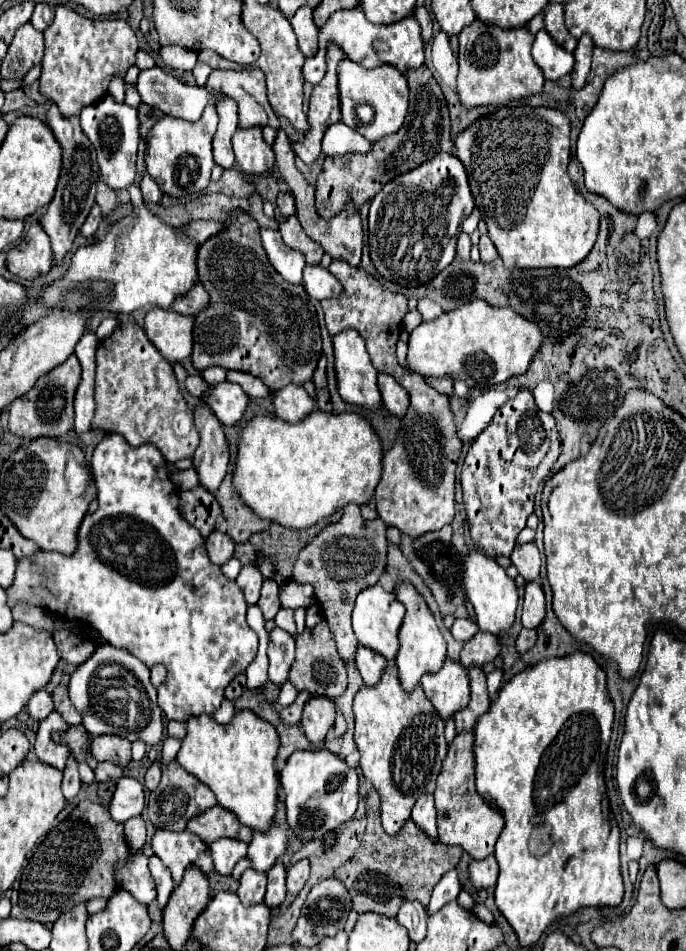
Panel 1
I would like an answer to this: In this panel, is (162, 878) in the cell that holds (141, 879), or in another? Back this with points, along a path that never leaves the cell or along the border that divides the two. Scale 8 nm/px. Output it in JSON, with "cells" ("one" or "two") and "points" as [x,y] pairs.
{"cells":"two","points":[[148,858],[148,869],[151,873],[151,876],[153,877],[153,880],[155,881],[158,892],[156,901]]}

